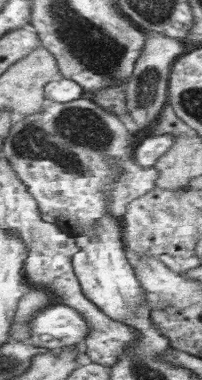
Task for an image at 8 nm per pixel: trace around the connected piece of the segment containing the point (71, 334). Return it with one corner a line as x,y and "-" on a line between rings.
55,303
43,309
29,323
29,331
33,331
33,335
25,339
27,345
35,345
51,351
51,349
77,345
79,341
85,341
89,333
89,325
81,317
81,311

